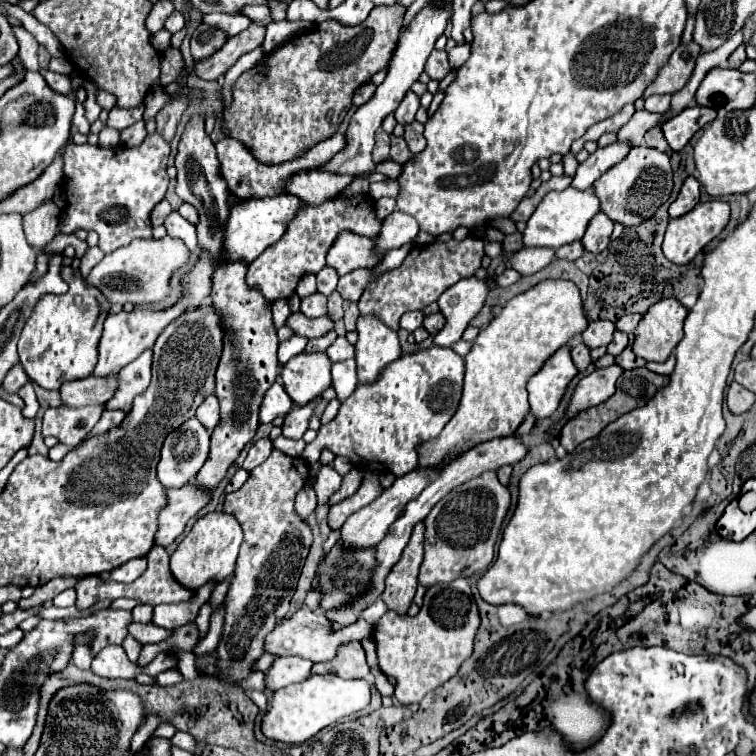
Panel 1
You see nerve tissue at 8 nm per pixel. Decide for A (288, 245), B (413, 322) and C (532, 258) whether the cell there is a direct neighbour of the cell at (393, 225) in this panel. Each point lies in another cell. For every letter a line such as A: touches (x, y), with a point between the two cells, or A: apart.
A: touches (379, 230)
B: apart
C: apart

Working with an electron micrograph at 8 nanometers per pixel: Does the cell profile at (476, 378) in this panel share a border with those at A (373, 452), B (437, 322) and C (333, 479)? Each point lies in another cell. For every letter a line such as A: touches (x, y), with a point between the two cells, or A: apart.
A: touches (447, 421)
B: apart
C: apart

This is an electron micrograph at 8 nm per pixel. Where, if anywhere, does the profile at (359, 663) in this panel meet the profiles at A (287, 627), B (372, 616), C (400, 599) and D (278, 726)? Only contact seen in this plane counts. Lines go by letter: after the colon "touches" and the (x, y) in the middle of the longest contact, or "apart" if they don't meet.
A: touches (336, 650)
B: apart
C: apart
D: touches (340, 676)

